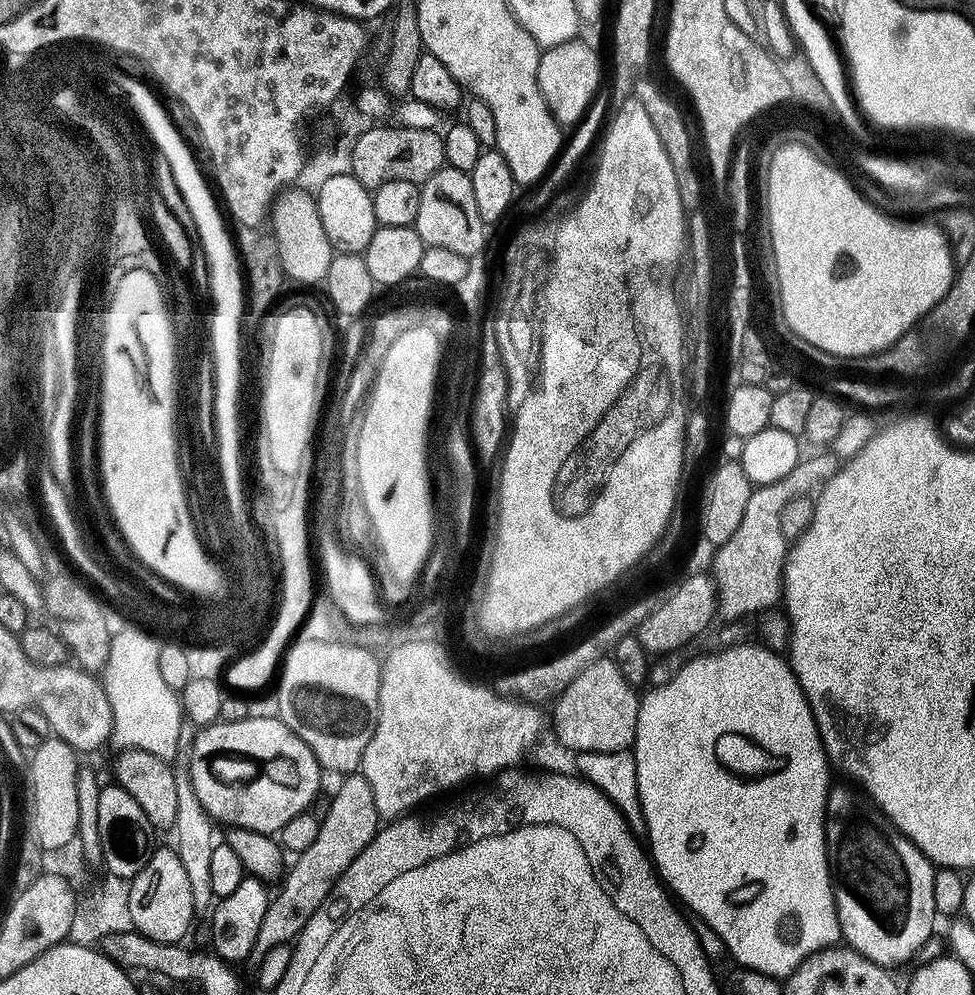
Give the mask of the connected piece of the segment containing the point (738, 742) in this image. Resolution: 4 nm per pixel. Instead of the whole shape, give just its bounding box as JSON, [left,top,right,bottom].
[634,643,841,978]

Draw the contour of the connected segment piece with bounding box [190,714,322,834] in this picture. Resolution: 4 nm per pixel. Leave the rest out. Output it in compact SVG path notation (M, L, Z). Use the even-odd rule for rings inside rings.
M252 714L242 721L209 724L207 728L199 729L193 740L190 778L194 792L211 819L217 825L224 824L228 828L279 833L280 828L290 822L290 818L313 807L312 799L322 792L321 773L320 763L314 758L310 746L306 746L306 742L302 742L302 738L298 738L298 734L294 734L275 715ZM212 748L240 748L240 752L252 752L256 760L264 760L264 780L256 780L252 788L232 788L232 792L228 792L228 800L212 800L212 776L208 776L208 772L204 772L204 764L200 764L200 756L204 756L204 752L212 752ZM272 768L284 768L284 772L288 772L288 792L284 792L284 788L276 788Z

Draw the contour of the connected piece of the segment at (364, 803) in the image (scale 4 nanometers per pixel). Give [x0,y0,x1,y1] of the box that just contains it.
[257,774,382,952]

